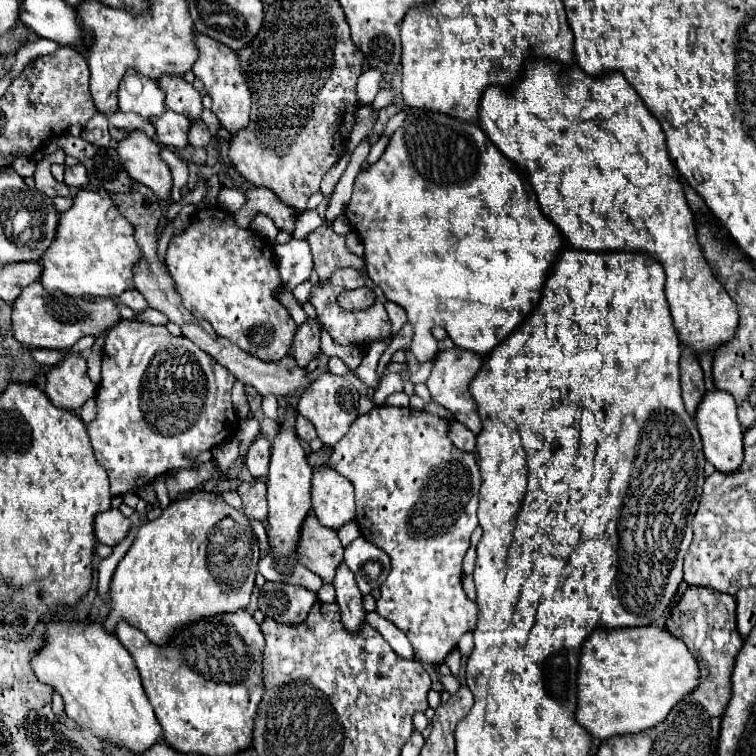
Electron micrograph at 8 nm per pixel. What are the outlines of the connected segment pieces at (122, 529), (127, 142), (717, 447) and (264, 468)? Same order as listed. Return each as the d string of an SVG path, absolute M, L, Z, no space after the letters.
M118 508L100 512L100 514L96 514L96 520L94 520L96 540L100 544L108 544L108 546L116 546L118 542L122 542L130 528L132 528L130 520L126 516L122 516Z
M130 132L118 140L116 152L132 180L148 186L158 198L168 198L172 188L170 170L158 156L158 146L146 134Z
M710 390L704 394L702 402L696 408L694 414L698 432L702 436L702 446L704 446L704 456L710 464L716 466L718 472L732 472L738 468L742 462L742 426L736 418L736 402L730 392L724 390Z
M258 436L248 452L246 452L246 466L254 478L264 478L268 472L268 460L270 460L270 442L266 436Z

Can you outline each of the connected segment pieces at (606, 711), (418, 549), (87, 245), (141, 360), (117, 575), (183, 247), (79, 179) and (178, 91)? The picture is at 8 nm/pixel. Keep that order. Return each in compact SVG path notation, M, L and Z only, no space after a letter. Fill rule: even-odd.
M638 626L638 628L612 628L612 630L604 630L604 628L596 628L590 638L584 642L582 646L582 654L580 654L580 666L578 666L578 706L576 706L576 722L580 726L586 728L586 732L592 736L592 738L610 738L614 734L630 734L630 732L640 732L640 730L646 730L646 728L652 728L656 724L660 724L668 712L672 710L672 706L682 698L686 696L688 692L692 692L696 686L698 686L698 664L694 662L694 656L690 654L690 650L686 648L686 644L680 644L678 638L670 636L664 628L658 628L658 626Z
M374 406L368 414L356 418L356 422L350 426L348 434L338 444L334 444L334 450L332 450L332 456L328 460L328 466L334 468L338 474L342 474L344 478L348 478L354 484L354 492L356 492L356 522L360 526L360 532L370 544L374 544L376 548L384 550L392 560L392 572L386 578L386 582L380 586L380 598L376 600L376 612L382 618L390 620L396 628L400 628L408 636L410 644L414 646L416 660L420 660L426 666L440 666L446 660L446 656L458 646L460 638L466 632L474 632L474 628L478 624L478 612L480 612L478 604L468 600L468 596L464 594L464 588L462 588L462 560L464 560L464 554L466 554L466 550L470 546L470 534L478 526L476 510L478 510L478 490L480 490L480 484L482 484L474 452L464 452L464 450L460 452L448 440L448 436L446 436L446 418L438 418L434 414L428 414L424 410L414 410L414 408Z
M80 190L74 196L72 206L66 212L58 214L58 230L50 244L50 248L44 252L40 264L42 264L42 276L40 282L46 292L60 290L70 296L90 296L90 298L108 298L108 296L120 296L124 290L134 288L132 280L132 264L136 264L140 258L140 248L136 240L132 238L132 226L130 222L116 210L114 202L106 196L100 196L92 190Z
M120 320L114 328L110 328L106 344L104 344L104 354L102 354L102 380L100 380L98 392L96 392L98 412L96 412L96 418L88 424L88 434L90 434L90 442L92 442L94 456L96 456L98 464L108 472L112 496L122 496L122 494L126 494L130 490L138 490L140 486L150 484L156 476L168 474L174 468L192 468L196 464L196 458L202 452L212 450L216 444L232 438L236 434L236 430L238 430L238 418L236 418L236 412L232 410L232 402L230 402L234 382L236 382L236 378L228 368L220 366L212 356L208 356L204 350L200 350L186 336L172 336L166 330L166 326L152 326L152 324L136 322L136 320Z
M198 490L170 502L160 518L138 528L136 540L132 542L126 556L120 560L110 584L112 610L104 622L104 628L108 632L114 632L114 624L122 618L138 626L152 642L164 644L166 636L170 636L174 628L182 628L182 624L190 624L190 620L246 608L258 572L258 542L252 532L242 532L240 526L250 526L248 518L244 518L232 506L224 504L214 492ZM226 516L230 516L236 524L220 526Z
M206 206L198 210L196 220L182 234L176 234L170 240L170 248L166 254L166 268L174 280L174 288L182 298L182 304L192 312L194 318L210 322L218 336L228 338L238 348L264 362L280 362L288 354L298 326L290 318L288 310L280 306L276 300L282 282L278 280L278 268L274 262L272 244L262 240L250 228L240 228L230 212L218 206Z
M76 164L76 166L66 166L64 170L64 182L68 186L74 186L74 188L82 188L88 184L88 176L86 176L86 168L82 164Z
M162 76L156 80L158 86L162 88L162 92L166 94L164 104L166 108L180 112L184 116L188 116L190 120L198 120L200 112L202 112L202 98L200 94L194 90L192 84L188 84L184 78L180 76Z

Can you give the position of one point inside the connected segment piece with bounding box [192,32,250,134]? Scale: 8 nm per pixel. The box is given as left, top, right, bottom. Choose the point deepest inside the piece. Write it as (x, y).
(217, 68)

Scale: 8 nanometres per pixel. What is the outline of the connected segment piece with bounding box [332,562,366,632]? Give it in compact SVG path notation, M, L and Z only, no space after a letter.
M342 562L338 566L332 584L336 588L336 602L342 612L342 622L346 624L348 630L352 630L352 632L358 630L364 624L366 612L362 608L362 594L358 590L354 574L346 566L346 562Z

